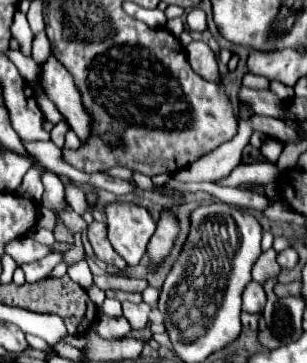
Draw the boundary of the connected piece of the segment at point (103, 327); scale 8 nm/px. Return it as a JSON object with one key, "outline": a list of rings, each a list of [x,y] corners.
{"outline":[[[98,313],[98,333],[106,339],[118,339],[118,337],[126,337],[130,333],[130,325],[126,323],[126,319],[120,317],[110,317],[106,313]]]}

